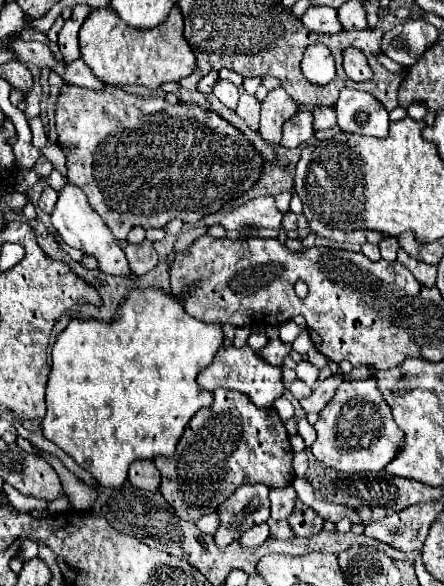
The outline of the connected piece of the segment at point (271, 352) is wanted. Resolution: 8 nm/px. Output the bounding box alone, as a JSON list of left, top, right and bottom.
[258,326,290,366]

